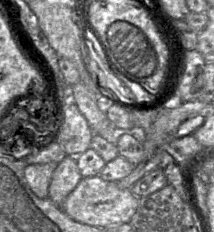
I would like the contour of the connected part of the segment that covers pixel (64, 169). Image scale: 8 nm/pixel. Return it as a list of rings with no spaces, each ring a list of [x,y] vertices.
[[[66,156],[57,164],[49,185],[48,197],[58,206],[62,206],[67,196],[76,188],[82,176],[76,158]]]

